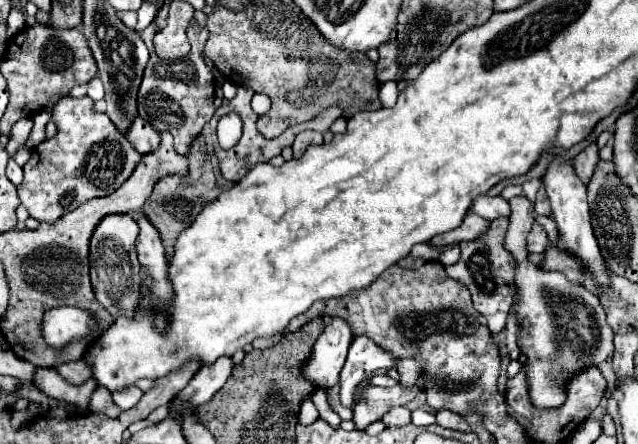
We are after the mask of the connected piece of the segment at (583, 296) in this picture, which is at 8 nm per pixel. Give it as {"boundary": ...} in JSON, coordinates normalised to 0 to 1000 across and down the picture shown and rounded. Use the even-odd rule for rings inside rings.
{"boundary":[[[813,439],[798,448],[798,462],[801,502],[792,552],[795,565],[801,565],[810,583],[807,700],[817,723],[813,782],[817,795],[826,804],[829,890],[842,917],[873,917],[886,903],[886,885],[879,872],[879,863],[886,863],[886,845],[898,845],[898,836],[904,836],[904,827],[917,827],[917,818],[942,822],[958,804],[961,745],[948,727],[948,700],[933,660],[926,660],[914,642],[892,637],[879,615],[845,610],[842,597],[826,588],[823,534],[839,493],[835,457],[823,439]]]}

